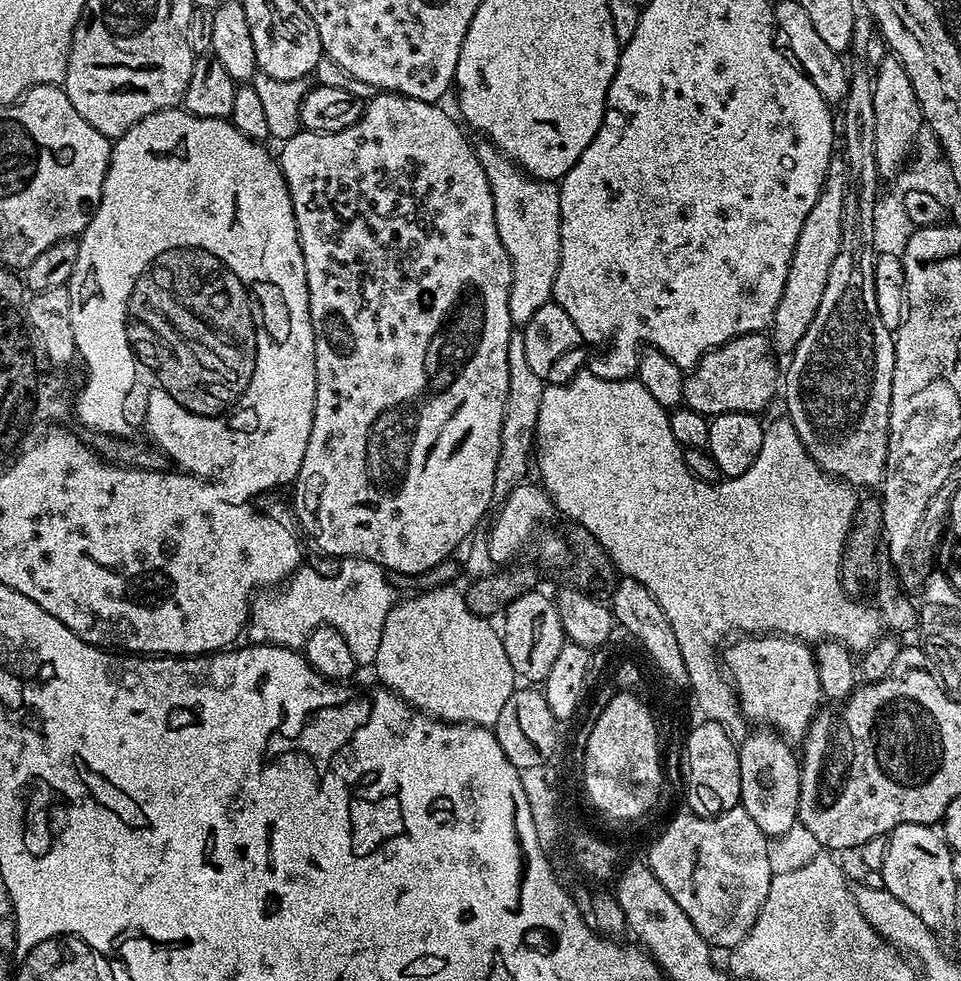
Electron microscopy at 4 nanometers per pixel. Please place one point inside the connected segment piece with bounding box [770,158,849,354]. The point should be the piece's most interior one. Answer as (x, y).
(818, 245)

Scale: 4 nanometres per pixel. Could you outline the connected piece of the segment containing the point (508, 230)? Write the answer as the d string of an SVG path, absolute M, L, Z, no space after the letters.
M480 142L475 145L476 157L486 170L486 182L490 182L490 194L494 198L494 218L498 226L498 238L506 246L506 254L512 263L512 285L510 286L510 318L513 325L522 326L530 322L538 306L553 299L552 287L560 265L560 190L555 183L537 180L529 176L519 164L504 155L493 144Z

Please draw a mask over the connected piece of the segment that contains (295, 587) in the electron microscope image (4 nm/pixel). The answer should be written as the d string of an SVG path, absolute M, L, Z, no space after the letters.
M344 558L339 564L340 569L333 576L323 576L301 566L275 590L261 591L250 605L247 639L254 644L277 644L284 649L300 650L314 629L328 624L346 638L346 646L350 646L357 665L375 665L378 645L382 642L382 626L386 626L386 614L397 604L398 595L381 564L363 558Z

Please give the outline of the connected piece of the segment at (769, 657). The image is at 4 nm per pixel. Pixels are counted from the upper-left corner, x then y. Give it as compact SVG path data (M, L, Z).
M752 634L747 638L733 639L732 642L728 649L727 647L723 649L722 668L736 693L737 700L740 701L740 710L744 713L744 719L749 722L757 720L760 723L757 725L767 726L779 732L789 742L803 741L813 718L822 708L815 651L805 641L797 640L795 636L779 634Z

